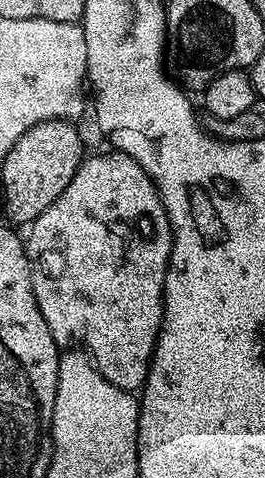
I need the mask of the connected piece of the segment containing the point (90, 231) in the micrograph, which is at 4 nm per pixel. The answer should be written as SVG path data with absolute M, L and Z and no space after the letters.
M117 151L110 153L98 153L95 157L87 156L83 160L82 166L72 175L72 183L60 191L56 203L48 207L43 213L31 221L28 232L25 234L26 254L30 260L30 278L32 279L32 291L36 295L36 303L40 307L40 315L44 315L44 323L48 323L48 331L52 339L59 347L70 347L77 343L85 352L90 354L91 361L112 383L121 389L138 391L145 386L146 376L150 370L150 360L154 354L154 345L158 341L158 333L162 330L162 296L164 295L164 279L170 269L170 251L172 249L172 239L174 238L174 228L168 223L168 215L164 211L164 203L152 183L152 179L128 155Z

